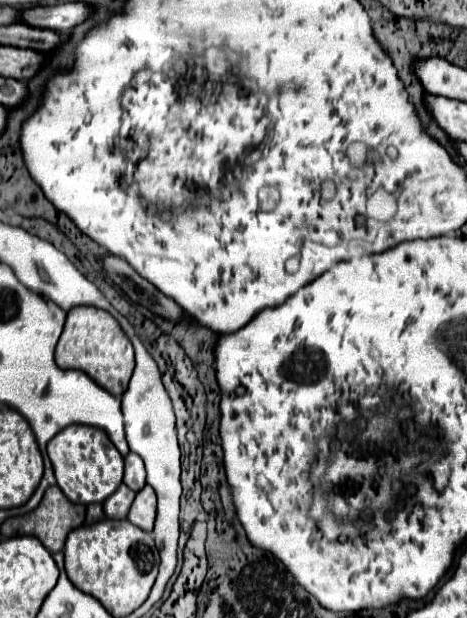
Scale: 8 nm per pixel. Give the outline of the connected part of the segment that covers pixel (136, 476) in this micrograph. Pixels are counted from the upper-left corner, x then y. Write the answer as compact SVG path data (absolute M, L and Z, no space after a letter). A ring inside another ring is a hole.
M129 452L125 456L125 478L123 478L123 482L131 490L135 490L135 492L139 492L139 488L145 486L145 466L143 466L143 460L137 454L133 454L133 452Z

